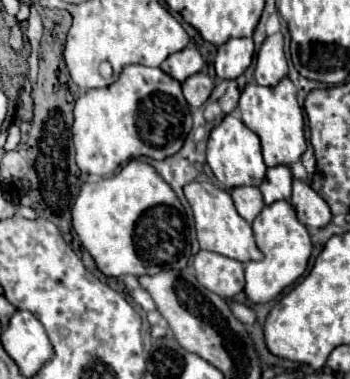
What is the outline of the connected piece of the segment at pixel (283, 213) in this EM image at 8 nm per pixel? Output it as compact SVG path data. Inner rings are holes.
M279 200L279 204L265 206L261 214L253 220L253 234L257 248L263 252L263 260L245 264L243 292L251 304L267 304L305 274L313 246L307 228L297 220L295 210L287 200Z

